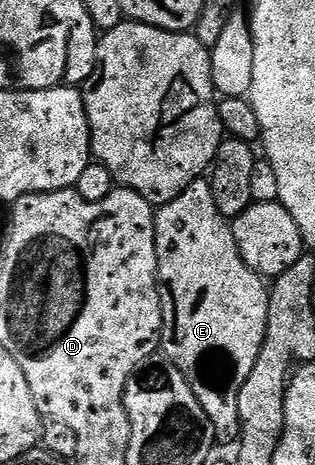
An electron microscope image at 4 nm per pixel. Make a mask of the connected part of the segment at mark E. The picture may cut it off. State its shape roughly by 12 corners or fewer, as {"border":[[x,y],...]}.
{"border":[[208,180],[156,210],[160,348],[241,436],[269,285]]}

